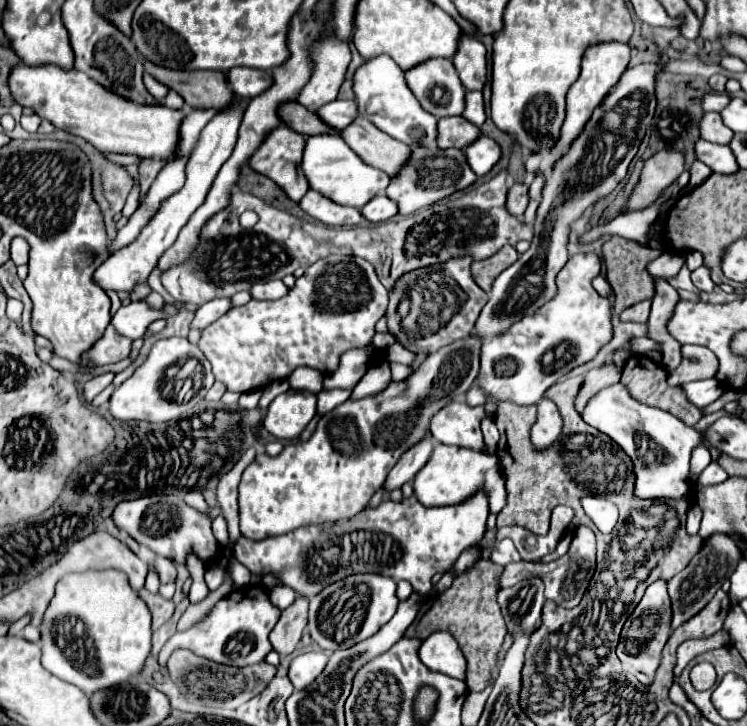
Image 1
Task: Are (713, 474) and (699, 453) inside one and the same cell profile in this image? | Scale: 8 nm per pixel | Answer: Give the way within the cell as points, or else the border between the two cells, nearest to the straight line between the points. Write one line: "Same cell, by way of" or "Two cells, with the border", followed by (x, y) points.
Two cells, with the border (695, 478), (697, 478), (710, 465), (710, 462), (713, 461)

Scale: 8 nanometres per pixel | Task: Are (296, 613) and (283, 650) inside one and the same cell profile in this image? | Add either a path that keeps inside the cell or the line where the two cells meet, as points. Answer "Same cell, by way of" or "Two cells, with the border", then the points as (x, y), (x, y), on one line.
Same cell, by way of (289, 619), (285, 649)

